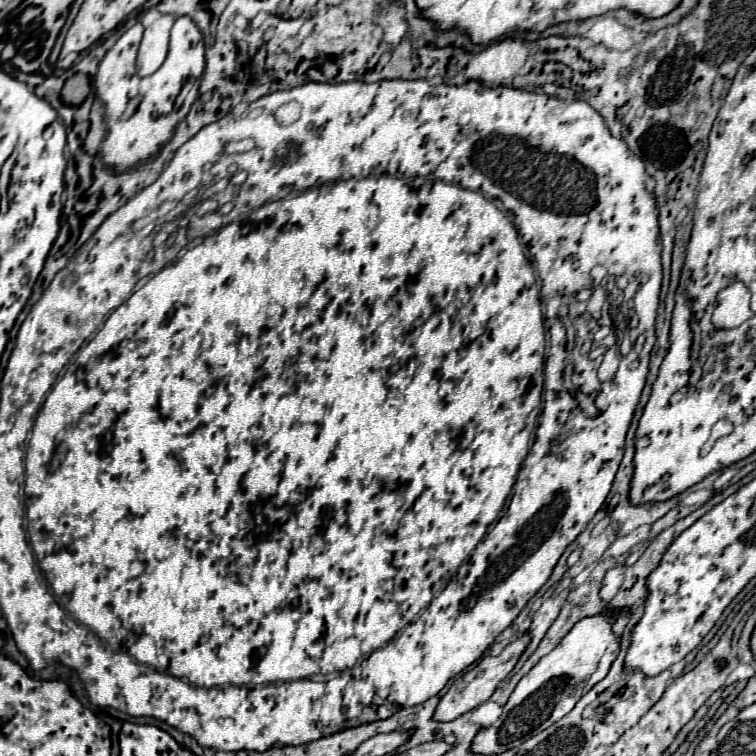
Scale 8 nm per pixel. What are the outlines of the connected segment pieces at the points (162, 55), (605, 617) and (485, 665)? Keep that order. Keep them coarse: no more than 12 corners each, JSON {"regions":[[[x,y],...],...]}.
{"regions":[[[172,14],[144,30],[138,74],[154,74],[166,60]],[[628,610],[586,616],[518,682],[472,752],[564,718],[620,652]],[[518,634],[498,656],[458,676],[434,718],[454,720],[486,702],[530,644]]]}

